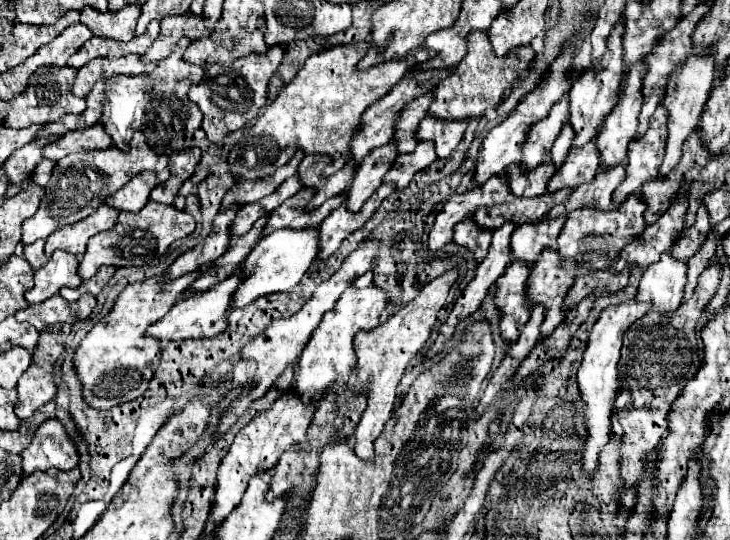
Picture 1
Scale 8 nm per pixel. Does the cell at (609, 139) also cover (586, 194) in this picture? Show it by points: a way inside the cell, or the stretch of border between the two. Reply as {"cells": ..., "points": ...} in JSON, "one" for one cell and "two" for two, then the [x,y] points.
{"cells":"two","points":[[600,170],[615,168],[618,167],[620,164],[625,165]]}

